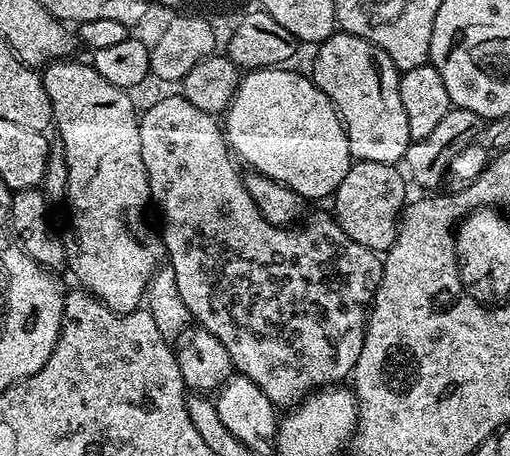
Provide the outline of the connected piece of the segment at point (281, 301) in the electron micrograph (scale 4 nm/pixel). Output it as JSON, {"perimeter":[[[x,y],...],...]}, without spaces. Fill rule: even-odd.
{"perimeter":[[[182,95],[175,97],[163,97],[155,101],[147,110],[142,110],[139,118],[139,134],[141,135],[141,159],[145,163],[145,171],[151,188],[151,201],[163,208],[163,229],[161,228],[161,240],[165,250],[166,260],[173,275],[177,275],[177,288],[181,291],[181,299],[185,307],[189,307],[192,318],[202,328],[207,329],[217,339],[221,339],[225,351],[229,351],[234,372],[240,377],[253,379],[261,391],[275,404],[276,407],[294,407],[316,389],[325,389],[338,386],[352,376],[355,372],[355,364],[361,355],[363,346],[363,330],[369,316],[369,306],[375,299],[375,293],[381,283],[383,274],[383,262],[380,254],[374,253],[369,247],[361,247],[345,231],[334,216],[315,217],[312,221],[304,220],[298,227],[284,227],[269,223],[259,213],[259,208],[253,203],[249,195],[244,178],[239,178],[235,170],[236,162],[229,156],[229,146],[221,128],[212,114],[200,111],[189,103]]]}

